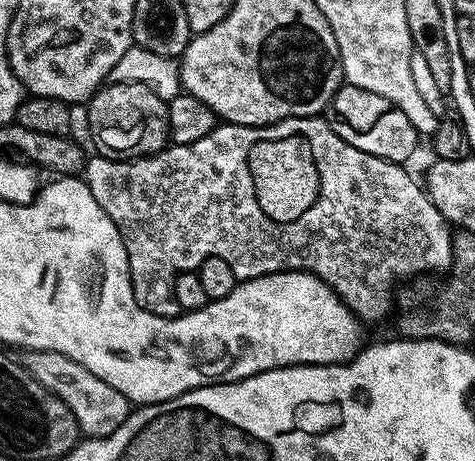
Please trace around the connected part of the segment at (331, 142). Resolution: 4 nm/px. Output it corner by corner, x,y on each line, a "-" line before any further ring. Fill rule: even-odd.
324,117
283,118
281,121
273,122
269,126
219,124
210,134
203,136
203,140
195,140
195,144
191,148
193,162
185,154
188,153
182,152
177,148
169,148
159,154
133,156
128,160
122,160
117,156
101,156
105,158
90,157
86,161
83,171
84,180
91,188
91,196
95,196
95,200
99,200
99,208
103,208
103,212
107,212
107,216
111,216
115,228
119,228
119,236
127,248
129,275
131,276
131,284
135,292
135,300
142,308
155,316
163,316
164,318
177,317
179,313
179,307
175,300
175,280
177,279
177,275
196,271
201,262
211,256
219,256
223,260
227,260
227,264
231,264
231,272
235,272
235,276
239,280
258,278
264,274
278,274
280,270
307,270
311,274
316,274
318,278
322,278
343,299
347,304
347,308
352,310
361,319
362,323
365,324
369,324
369,322
381,322
392,312
393,289
396,288
397,282
403,281
404,278
413,278
416,274
429,274
433,269
446,269
445,271
448,271
452,267
453,234
445,221
445,217
439,212
439,208
435,208
435,204
429,199
426,187
422,183
420,186
405,171
406,167
402,163
389,162
386,158
371,156
367,152
359,152
354,146
347,144
347,140
335,136
335,132
329,127
-
301,128
307,130
309,140
315,140
313,144
315,144
317,160
319,160
319,166
323,168
321,170
323,172
323,184
319,182
317,196
313,196
309,210
303,210
299,216
295,216
291,220
279,220
279,218
273,218
259,204
259,200
255,196
255,190
253,190
253,168
251,168
251,142
259,138
259,144
261,144
263,140
267,140
273,134
285,134
285,130
301,130

